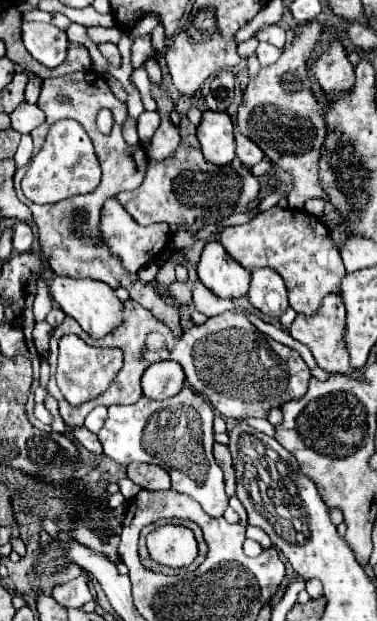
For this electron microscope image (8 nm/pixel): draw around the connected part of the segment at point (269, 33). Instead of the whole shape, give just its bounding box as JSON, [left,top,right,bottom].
[256,27,286,47]

